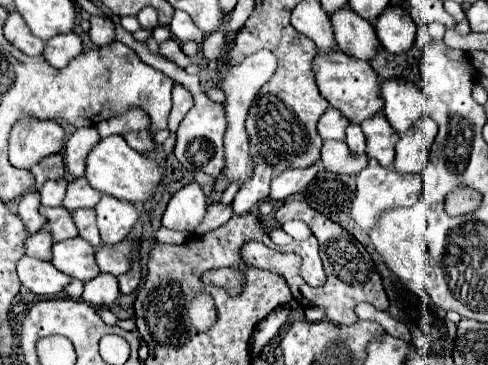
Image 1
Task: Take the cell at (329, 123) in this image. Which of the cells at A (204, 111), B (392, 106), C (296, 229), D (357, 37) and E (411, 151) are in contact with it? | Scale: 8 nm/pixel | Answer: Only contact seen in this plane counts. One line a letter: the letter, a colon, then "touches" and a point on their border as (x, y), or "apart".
A: apart
B: apart
C: apart
D: apart
E: apart

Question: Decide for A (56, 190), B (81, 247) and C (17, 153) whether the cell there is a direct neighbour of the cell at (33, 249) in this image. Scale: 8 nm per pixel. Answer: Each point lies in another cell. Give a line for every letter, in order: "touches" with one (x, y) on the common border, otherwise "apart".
A: apart
B: touches (51, 251)
C: apart

